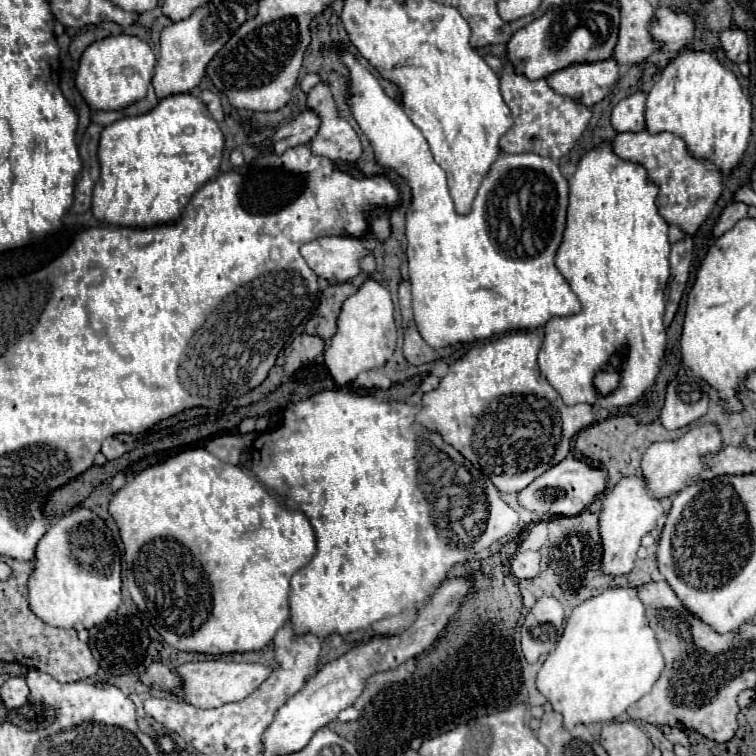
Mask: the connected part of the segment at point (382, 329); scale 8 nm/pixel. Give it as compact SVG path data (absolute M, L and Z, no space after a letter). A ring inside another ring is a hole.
M367 278L359 290L343 302L337 324L339 330L331 338L331 346L325 350L325 366L329 368L329 374L337 386L349 386L361 372L385 366L385 362L393 356L397 340L393 300L387 288L383 288L373 278Z

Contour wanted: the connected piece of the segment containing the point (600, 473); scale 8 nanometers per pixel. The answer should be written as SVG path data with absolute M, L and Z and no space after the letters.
M567 456L561 464L549 468L549 472L545 472L537 480L533 480L533 484L529 484L529 488L525 488L519 494L519 502L527 510L535 510L535 512L543 512L543 514L549 514L551 504L555 502L555 516L575 516L575 514L581 514L593 500L597 500L603 494L603 490L607 486L605 478L607 478L607 474L603 468L593 468L591 464L587 464L575 456Z

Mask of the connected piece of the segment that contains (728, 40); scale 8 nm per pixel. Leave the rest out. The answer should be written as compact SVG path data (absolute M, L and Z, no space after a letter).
M737 28L723 30L719 34L719 42L721 42L721 48L723 48L725 56L731 62L735 62L735 64L747 62L747 58L749 58L749 40L747 40L745 32L741 32Z

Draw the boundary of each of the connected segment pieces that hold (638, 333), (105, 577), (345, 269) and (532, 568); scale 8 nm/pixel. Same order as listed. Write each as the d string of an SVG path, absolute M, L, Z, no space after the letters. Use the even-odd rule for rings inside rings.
M605 142L599 148L591 150L589 154L585 154L577 166L577 172L569 178L569 210L567 210L567 228L565 228L565 236L563 242L557 250L555 256L555 266L559 268L559 272L563 274L563 278L569 282L571 290L577 294L577 298L581 300L581 312L575 316L567 316L567 318L551 318L545 326L545 338L539 350L539 368L543 372L543 376L547 378L547 382L561 394L563 402L567 406L575 406L575 404L591 404L591 406L599 406L599 408L629 408L641 402L643 394L655 384L655 378L661 370L661 360L665 356L665 346L667 346L667 336L665 336L665 326L663 326L663 314L665 314L665 288L667 288L667 280L669 280L669 240L667 240L667 222L659 216L657 206L655 206L655 198L657 198L659 188L655 184L651 184L647 180L647 172L645 168L641 168L639 164L631 164L625 160L619 160L615 156L615 152L611 150L611 144ZM597 372L617 372L621 376L619 386L615 392L599 398L595 386L593 386L593 378Z
M87 508L59 518L39 540L35 572L29 578L29 606L43 622L83 630L107 620L121 606L121 560L105 522Z
M317 238L301 246L301 254L319 278L331 284L353 280L361 272L361 258L371 254L359 238Z
M521 550L515 554L513 558L513 576L517 580L526 578L531 580L539 574L539 566L541 566L541 556L539 552L533 552L533 550Z

